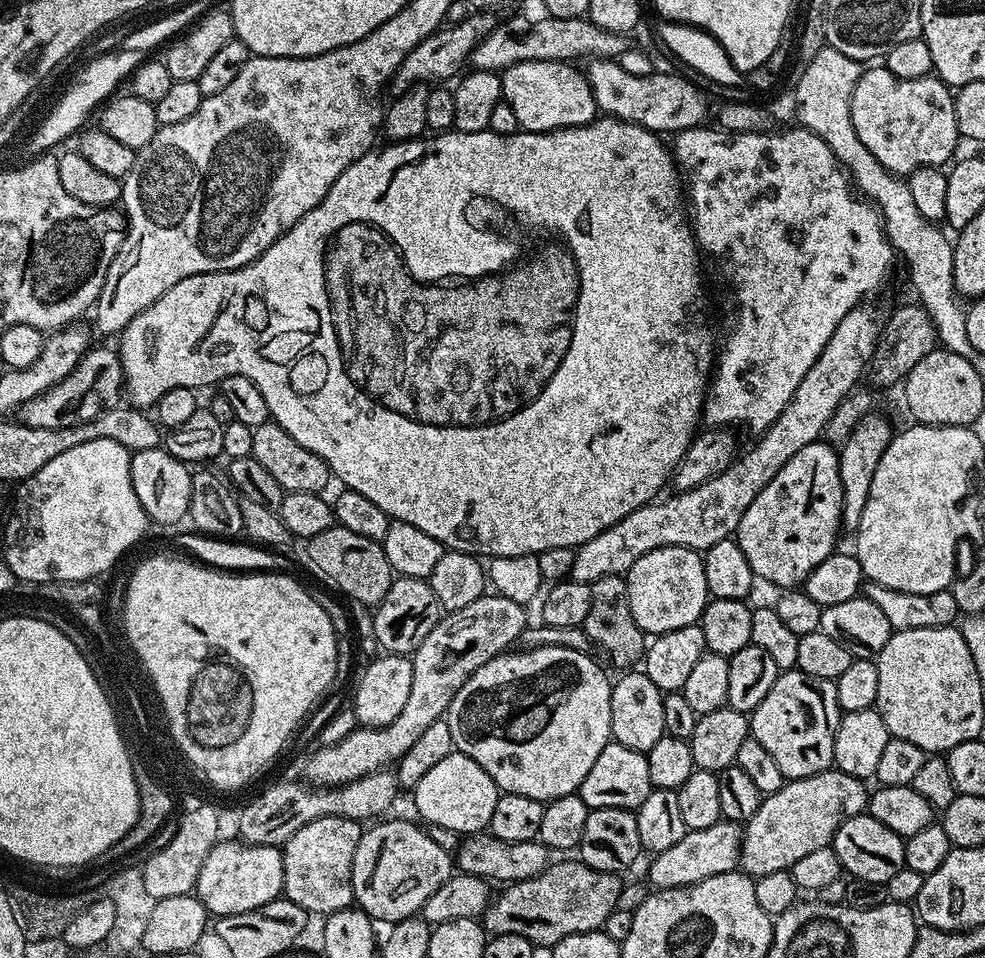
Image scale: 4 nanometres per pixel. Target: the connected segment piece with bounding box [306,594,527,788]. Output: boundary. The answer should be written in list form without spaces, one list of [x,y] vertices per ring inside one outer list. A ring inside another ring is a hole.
[[[495,594],[479,596],[474,602],[470,602],[470,606],[462,606],[462,610],[454,610],[441,615],[434,630],[430,630],[430,634],[426,634],[426,638],[422,638],[422,646],[418,646],[418,650],[413,652],[410,657],[412,661],[412,689],[410,690],[410,698],[406,698],[406,706],[402,706],[402,714],[398,714],[398,718],[394,718],[394,722],[390,722],[385,728],[358,726],[350,734],[346,734],[346,738],[342,738],[342,742],[317,747],[317,752],[308,760],[307,783],[322,788],[338,788],[341,784],[349,784],[366,774],[395,765],[433,722],[445,719],[454,694],[458,694],[458,690],[462,690],[466,678],[470,678],[470,674],[474,674],[474,670],[478,670],[500,653],[509,651],[519,641],[525,628],[527,628],[525,605],[510,602],[510,598],[502,598]]]

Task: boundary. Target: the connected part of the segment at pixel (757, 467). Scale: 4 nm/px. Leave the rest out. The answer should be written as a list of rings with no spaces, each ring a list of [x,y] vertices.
[[[872,302],[856,304],[854,310],[850,310],[850,314],[846,314],[846,318],[842,318],[842,322],[838,322],[838,330],[834,330],[834,334],[830,334],[830,342],[826,342],[818,362],[814,362],[814,366],[810,366],[810,370],[806,370],[806,378],[802,378],[802,382],[798,382],[798,386],[794,390],[790,402],[786,402],[782,414],[778,414],[778,418],[765,432],[759,433],[757,440],[760,441],[745,456],[744,453],[737,455],[736,459],[732,461],[732,465],[726,470],[722,470],[722,474],[718,474],[690,490],[676,492],[669,500],[661,499],[659,502],[650,502],[646,506],[634,510],[634,514],[626,514],[626,518],[622,518],[622,522],[614,522],[614,526],[602,530],[602,534],[598,534],[598,538],[590,538],[590,542],[581,544],[579,548],[575,549],[576,557],[570,575],[571,579],[592,585],[603,576],[624,576],[630,570],[630,566],[634,566],[634,562],[638,562],[638,558],[642,558],[642,554],[650,554],[650,550],[669,548],[670,546],[707,550],[710,546],[714,546],[714,542],[729,539],[735,533],[736,527],[742,522],[742,514],[746,514],[750,502],[754,502],[754,498],[758,498],[758,494],[770,483],[774,474],[778,474],[778,470],[782,470],[782,466],[786,466],[786,462],[790,462],[790,458],[794,458],[794,454],[798,454],[798,450],[802,450],[802,446],[817,443],[825,435],[828,423],[834,418],[839,404],[861,383],[859,382],[860,375],[863,372],[865,375],[866,369],[871,365],[872,356],[876,352],[876,344],[880,341],[882,327],[882,315],[880,316],[879,310],[874,305],[868,303]]]

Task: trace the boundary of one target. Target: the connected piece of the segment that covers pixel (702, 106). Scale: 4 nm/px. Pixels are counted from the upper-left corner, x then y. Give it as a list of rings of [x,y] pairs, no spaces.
[[[595,58],[587,61],[586,75],[588,84],[592,87],[592,93],[596,99],[597,109],[605,116],[612,116],[615,120],[625,120],[631,124],[642,126],[646,130],[657,134],[675,134],[686,130],[687,128],[698,128],[709,119],[710,108],[708,112],[708,100],[691,84],[688,80],[683,80],[680,76],[671,76],[668,72],[654,70],[645,76],[630,74],[622,70],[622,66],[616,60],[597,60]]]

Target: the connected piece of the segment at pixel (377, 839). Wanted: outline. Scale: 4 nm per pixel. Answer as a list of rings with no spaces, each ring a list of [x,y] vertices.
[[[388,819],[361,831],[352,867],[352,899],[376,922],[395,922],[417,915],[426,898],[454,874],[453,857],[419,823]]]

